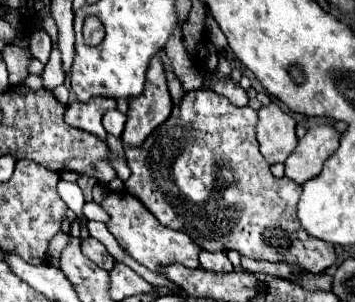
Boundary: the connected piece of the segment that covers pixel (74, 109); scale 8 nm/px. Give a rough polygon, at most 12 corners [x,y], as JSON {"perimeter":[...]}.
{"perimeter":[[115,99],[75,101],[65,121],[75,129],[107,139],[101,119],[117,107]]}

